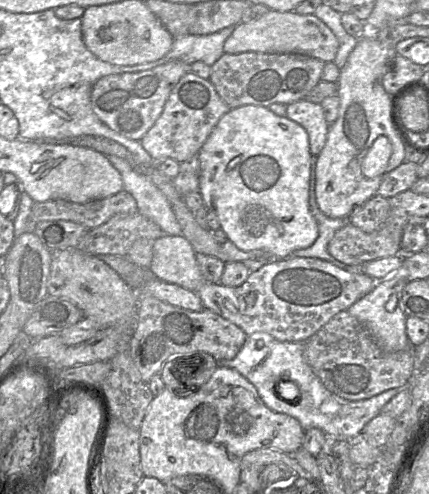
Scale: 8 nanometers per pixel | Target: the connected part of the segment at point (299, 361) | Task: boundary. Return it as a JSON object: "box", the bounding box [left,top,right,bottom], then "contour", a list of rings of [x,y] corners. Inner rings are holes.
{"box":[218,332,403,440],"contour":[[[256,332],[247,336],[235,358],[219,361],[218,366],[238,371],[254,385],[261,400],[272,411],[295,418],[304,431],[318,428],[331,440],[349,440],[359,435],[365,425],[381,412],[382,407],[403,389],[389,389],[359,401],[345,400],[325,388],[305,361],[304,350],[305,342],[282,342],[265,332]],[[285,387],[292,389],[295,398],[285,393],[286,389],[282,389]],[[280,392],[293,402],[283,399]]]}

